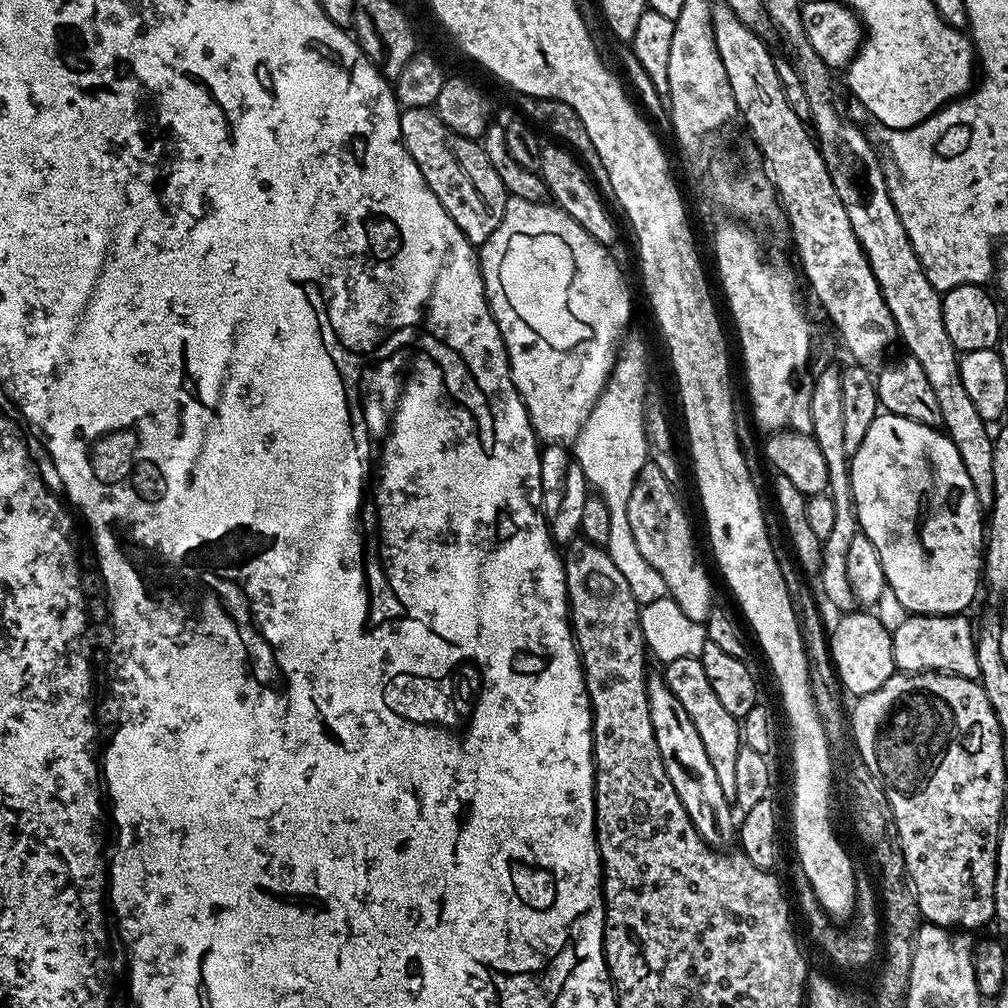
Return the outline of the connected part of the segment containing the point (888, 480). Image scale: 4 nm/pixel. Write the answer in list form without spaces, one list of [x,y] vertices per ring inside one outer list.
[[[878,414],[874,422],[870,422],[870,430],[866,430],[866,438],[862,438],[862,446],[850,456],[850,471],[852,473],[852,498],[854,501],[854,515],[858,521],[859,531],[870,542],[874,542],[874,550],[882,558],[884,583],[898,594],[898,602],[906,606],[910,614],[917,616],[955,616],[963,613],[964,608],[972,604],[976,591],[982,588],[982,573],[984,571],[984,541],[986,539],[986,516],[982,511],[974,485],[963,465],[962,457],[949,435],[945,435],[939,427],[931,428],[922,422],[914,422],[910,418]]]

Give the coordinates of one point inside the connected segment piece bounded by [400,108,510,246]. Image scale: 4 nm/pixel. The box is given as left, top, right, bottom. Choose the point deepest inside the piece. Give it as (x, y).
(455, 167)

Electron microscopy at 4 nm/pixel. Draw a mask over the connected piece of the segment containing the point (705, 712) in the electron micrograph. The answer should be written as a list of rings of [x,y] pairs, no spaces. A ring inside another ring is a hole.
[[[699,656],[694,658],[674,658],[674,662],[663,665],[662,675],[670,690],[674,690],[674,698],[682,702],[682,707],[686,709],[686,714],[690,714],[690,722],[694,722],[694,727],[702,737],[702,742],[709,745],[706,750],[707,756],[710,757],[710,766],[714,766],[720,777],[718,783],[722,785],[722,794],[732,797],[734,794],[735,761],[738,758],[738,747],[742,737],[740,734],[741,721],[734,714],[729,714],[723,708],[722,702],[718,702],[718,697],[714,694],[714,689],[710,687],[710,681],[706,678],[706,670],[702,670],[702,662]],[[715,744],[732,744],[729,752],[726,754],[726,764],[720,761]]]

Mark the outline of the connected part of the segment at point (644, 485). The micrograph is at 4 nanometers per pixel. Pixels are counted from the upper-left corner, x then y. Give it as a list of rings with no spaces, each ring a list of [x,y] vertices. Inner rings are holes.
[[[647,463],[630,490],[630,502],[626,506],[627,529],[634,536],[638,550],[646,561],[665,579],[667,595],[682,606],[684,613],[701,622],[707,621],[712,611],[712,580],[704,569],[702,561],[696,557],[696,544],[692,541],[692,524],[675,496],[673,485],[658,470],[654,463]]]

